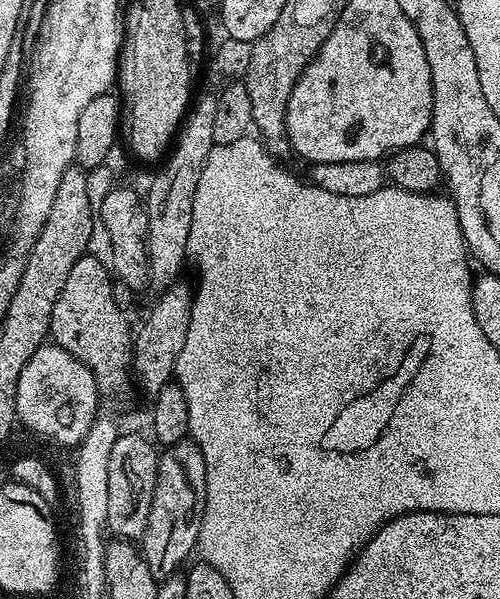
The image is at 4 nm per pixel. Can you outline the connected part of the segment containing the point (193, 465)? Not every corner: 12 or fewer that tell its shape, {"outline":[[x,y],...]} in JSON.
{"outline":[[189,438],[157,461],[139,551],[158,582],[194,555],[207,474]]}

